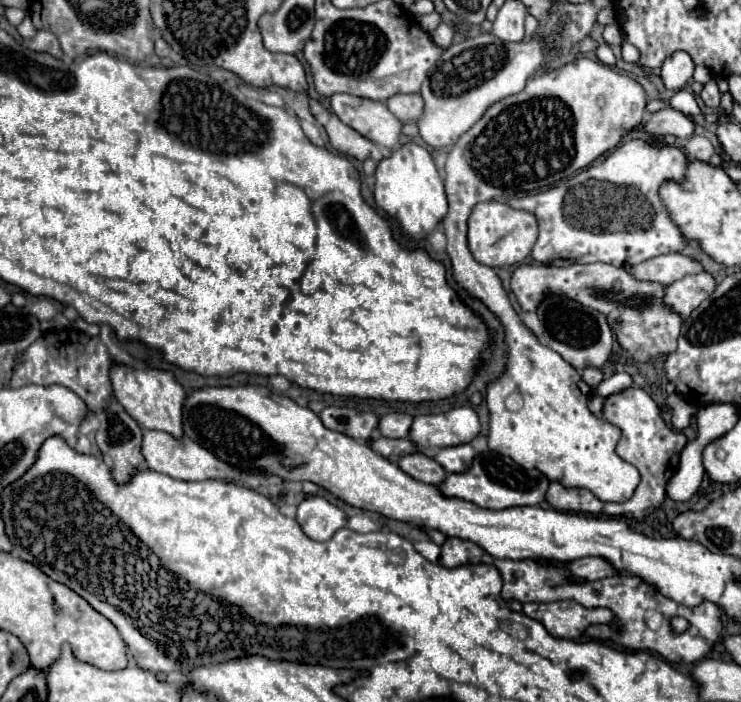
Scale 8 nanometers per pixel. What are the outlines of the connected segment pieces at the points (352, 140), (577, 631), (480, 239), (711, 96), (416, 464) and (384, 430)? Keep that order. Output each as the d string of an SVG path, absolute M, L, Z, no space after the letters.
M328 111L328 123L324 125L324 131L332 143L334 149L356 157L360 161L364 161L366 157L372 157L374 161L380 161L380 151L374 147L374 143L370 139L366 139L364 135L360 135L356 129L344 125L340 121L340 117L336 117L336 113Z
M576 601L526 603L524 615L540 621L548 633L564 639L580 639L594 623L614 623L614 613L610 609L586 609Z
M484 201L474 205L468 217L468 247L472 255L488 267L506 267L522 263L538 237L538 221L532 213L510 207L500 201Z
M714 79L708 81L708 83L704 85L700 97L702 97L702 101L704 101L706 107L710 107L710 109L718 109L718 103L720 103L720 91L718 91Z
M414 451L414 453L404 455L398 461L398 465L410 477L414 477L422 483L430 483L430 485L438 485L446 477L444 467L440 463L436 463L432 457L428 457L426 453L422 453L422 451Z
M388 413L388 415L380 417L378 433L384 435L384 437L398 439L398 437L406 437L408 435L410 425L412 425L412 417L410 415L406 415L406 413Z

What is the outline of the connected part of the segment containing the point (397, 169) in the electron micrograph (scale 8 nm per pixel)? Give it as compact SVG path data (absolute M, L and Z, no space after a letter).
M406 141L400 149L392 151L390 157L384 157L376 167L376 185L374 199L380 209L384 209L390 217L394 217L402 229L418 239L426 237L438 221L448 213L444 181L438 175L432 155L418 143Z

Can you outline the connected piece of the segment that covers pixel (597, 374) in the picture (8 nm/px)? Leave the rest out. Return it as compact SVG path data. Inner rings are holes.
M584 369L582 371L582 379L586 385L596 387L602 381L602 369Z

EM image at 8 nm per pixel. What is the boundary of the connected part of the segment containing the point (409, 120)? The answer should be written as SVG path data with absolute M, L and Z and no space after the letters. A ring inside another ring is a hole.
M396 95L388 101L388 109L402 123L402 133L406 137L412 137L418 133L418 119L424 113L422 95Z

